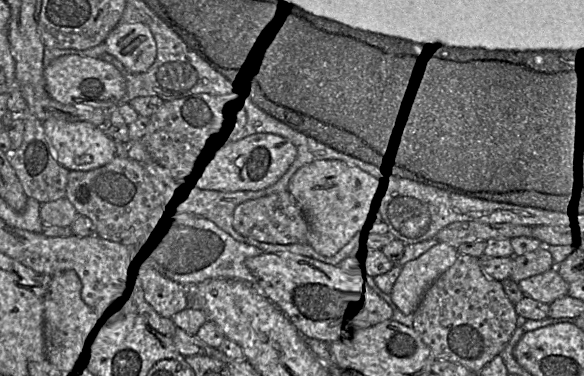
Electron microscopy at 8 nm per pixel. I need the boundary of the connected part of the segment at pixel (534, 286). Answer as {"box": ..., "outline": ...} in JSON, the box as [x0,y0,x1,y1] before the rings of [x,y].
{"box":[518,267,568,304],"outline":[[[556,267],[518,282],[526,297],[542,303],[551,304],[558,298],[568,295],[568,284]]]}

